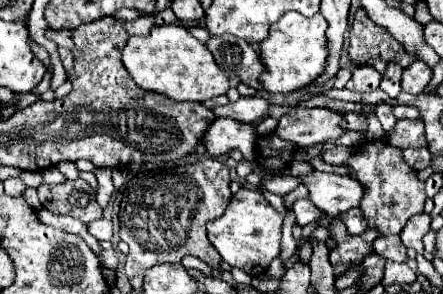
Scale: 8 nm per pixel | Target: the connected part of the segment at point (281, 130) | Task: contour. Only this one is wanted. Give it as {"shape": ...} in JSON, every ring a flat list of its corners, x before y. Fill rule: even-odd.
{"shape":[[298,105,280,117,276,133,282,139,288,139,298,147,306,149,314,143,340,139,346,133,346,129,340,127,344,115,346,115,344,111,336,111,328,107,304,109]]}

